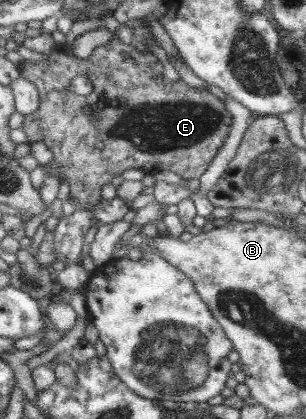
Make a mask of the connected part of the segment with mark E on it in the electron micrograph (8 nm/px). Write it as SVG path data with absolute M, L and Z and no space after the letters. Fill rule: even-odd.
M118 40L94 48L88 60L76 58L73 54L53 52L48 56L48 62L34 64L22 60L18 69L22 78L36 86L40 100L38 111L24 116L24 124L20 129L26 133L30 142L44 142L48 146L54 155L53 162L60 172L60 179L70 181L68 194L80 202L96 203L101 199L102 186L128 169L148 168L151 174L168 170L196 183L225 143L233 123L232 115L223 101L214 94L192 88L183 81L172 82L163 75L162 64L154 54L139 52L133 44ZM78 75L86 76L94 90L89 96L74 93L64 96L62 91L69 90L70 81ZM120 97L126 99L124 107L118 102ZM84 107L90 107L92 113L84 114Z

